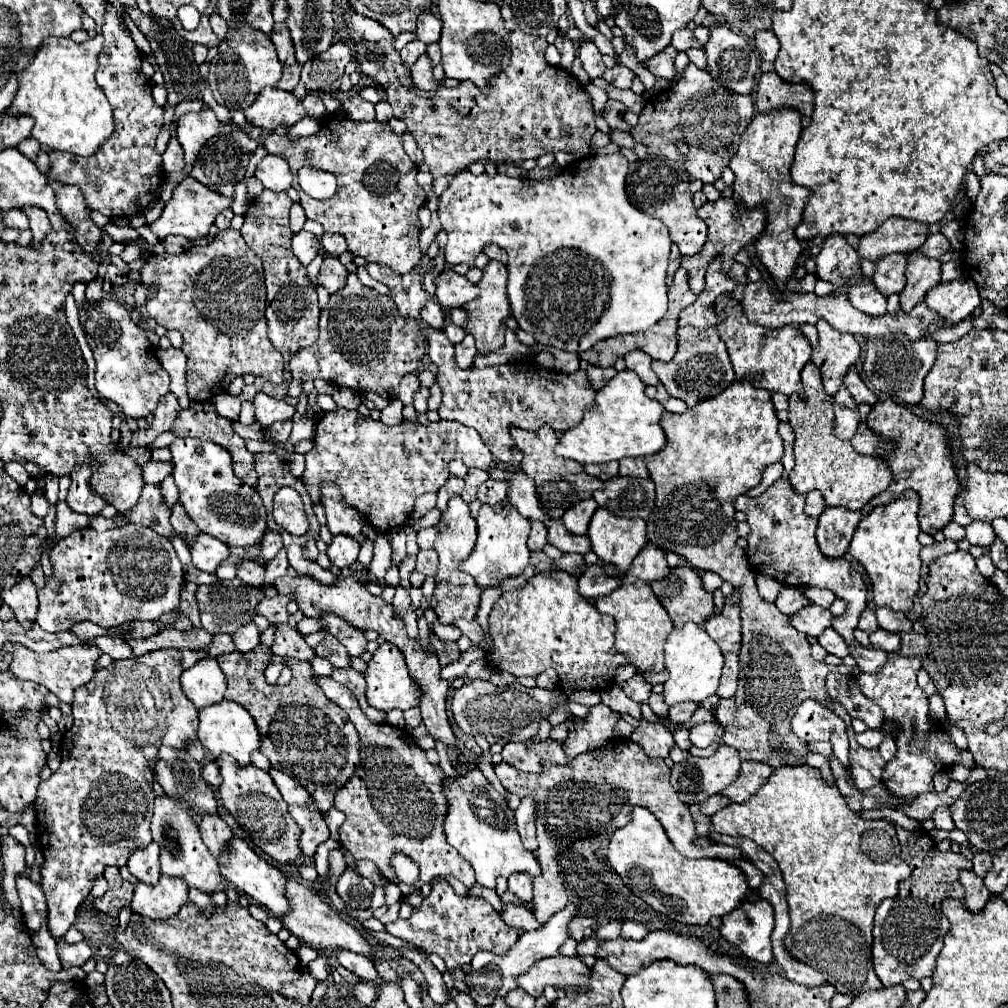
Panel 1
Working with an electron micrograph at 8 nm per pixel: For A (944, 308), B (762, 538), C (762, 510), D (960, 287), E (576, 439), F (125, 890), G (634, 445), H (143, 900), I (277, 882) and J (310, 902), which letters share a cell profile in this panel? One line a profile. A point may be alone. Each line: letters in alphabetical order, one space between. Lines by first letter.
A D
B C
E G
F
H
I
J

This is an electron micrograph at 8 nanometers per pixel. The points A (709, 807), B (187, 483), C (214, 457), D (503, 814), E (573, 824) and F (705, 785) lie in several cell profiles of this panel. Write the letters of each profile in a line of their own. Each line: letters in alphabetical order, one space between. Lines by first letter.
A
B C
D
E
F

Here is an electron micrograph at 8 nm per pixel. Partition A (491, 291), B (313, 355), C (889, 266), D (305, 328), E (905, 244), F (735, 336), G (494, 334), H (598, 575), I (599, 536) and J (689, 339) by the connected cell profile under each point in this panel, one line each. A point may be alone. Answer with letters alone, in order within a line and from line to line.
A G
B
C
D
E
F
H
I
J

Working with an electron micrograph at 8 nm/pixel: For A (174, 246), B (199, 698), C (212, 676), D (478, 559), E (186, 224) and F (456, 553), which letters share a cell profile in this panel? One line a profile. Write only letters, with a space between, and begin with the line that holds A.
A
B C
D
E
F

